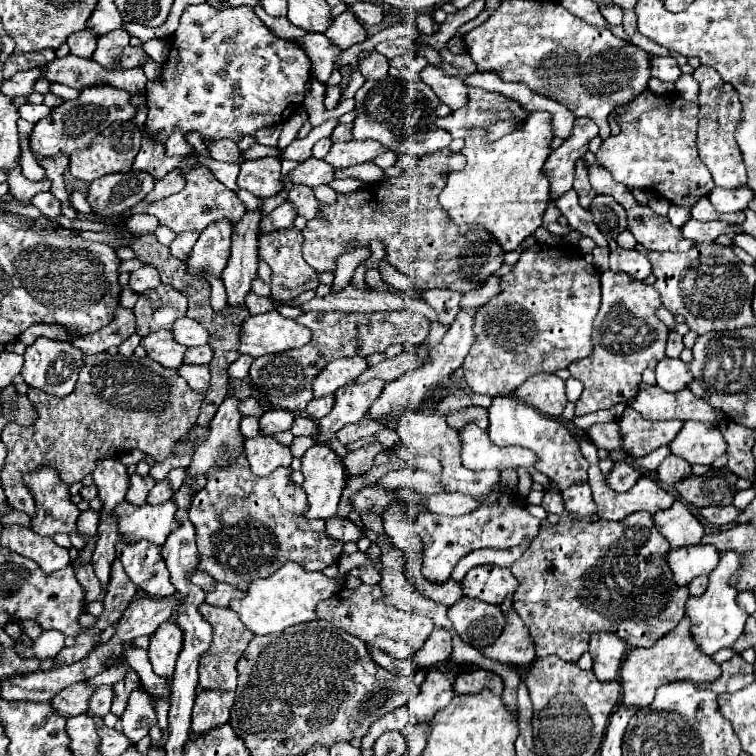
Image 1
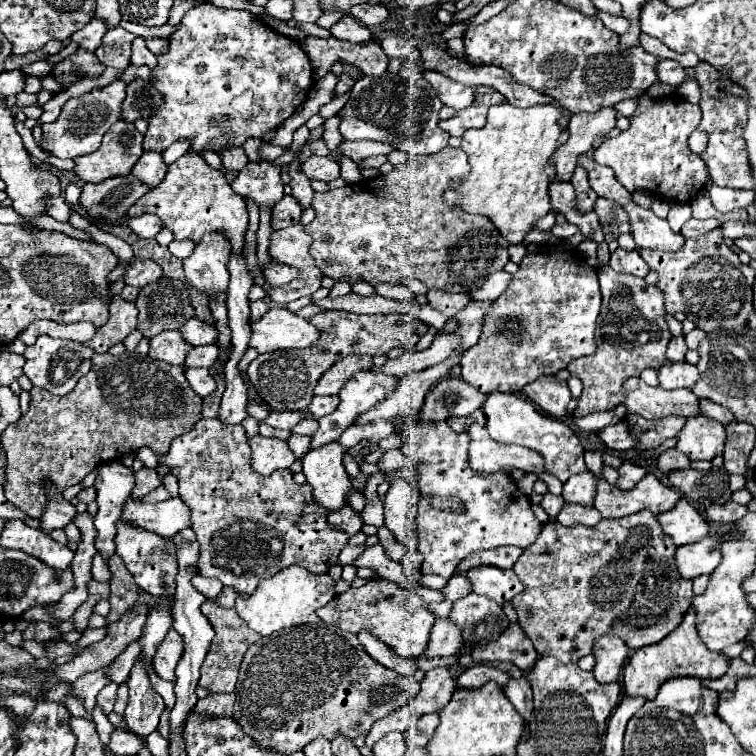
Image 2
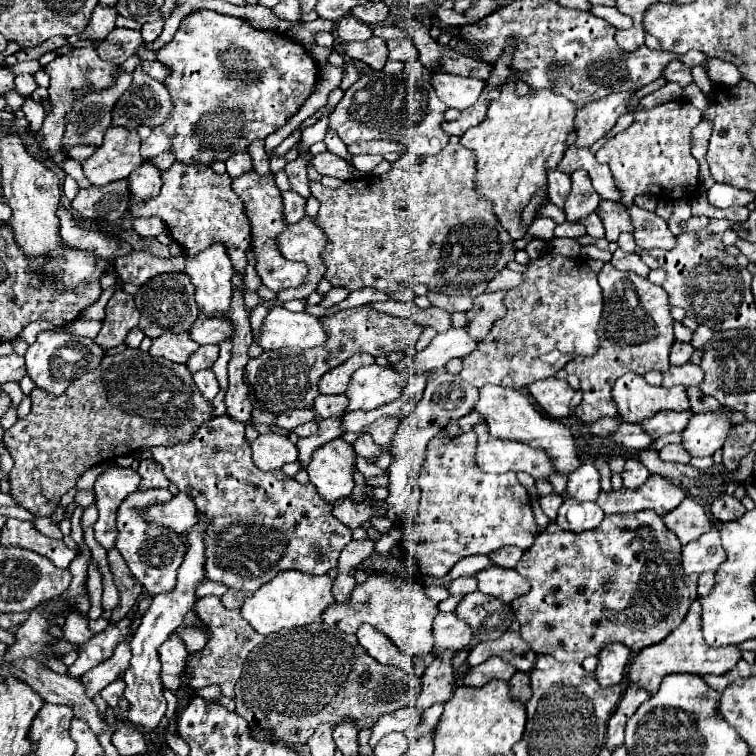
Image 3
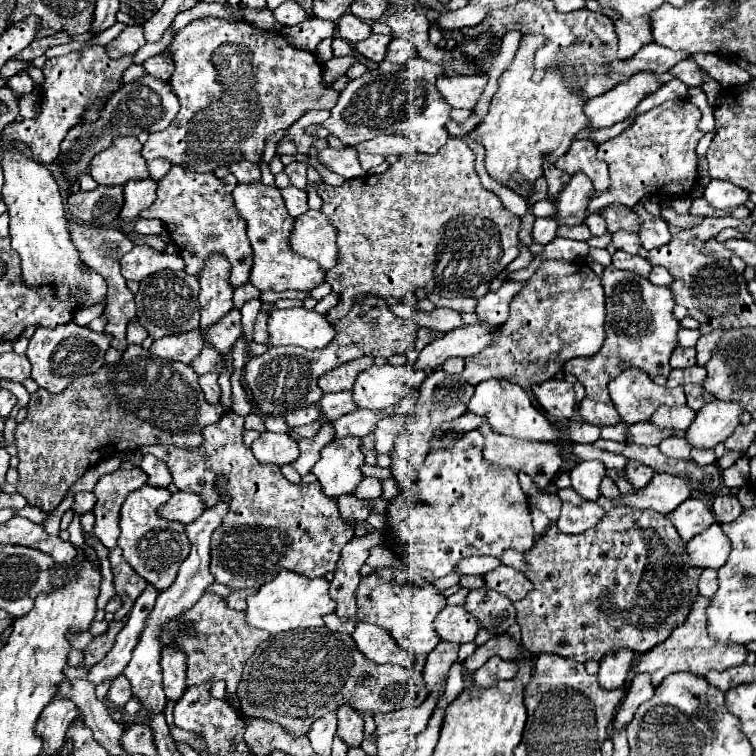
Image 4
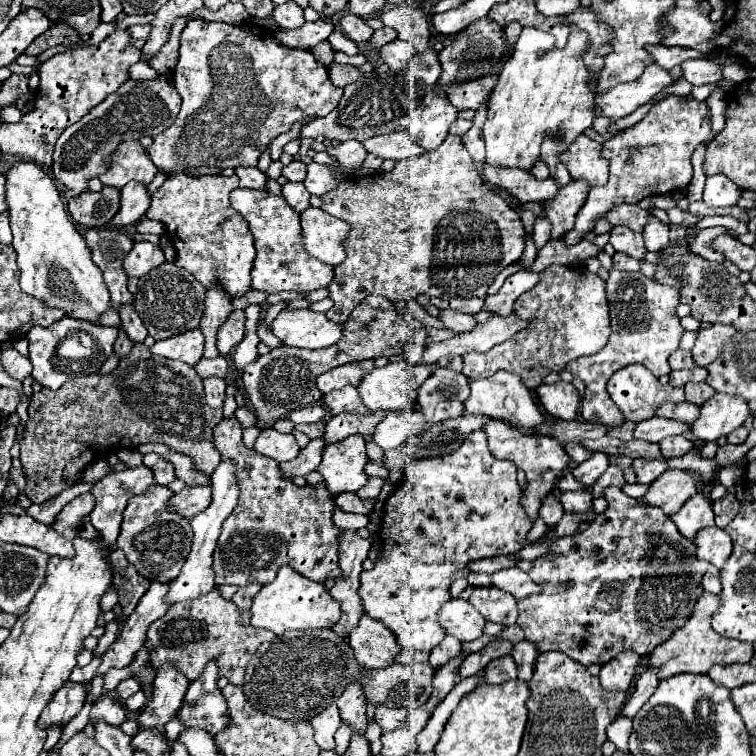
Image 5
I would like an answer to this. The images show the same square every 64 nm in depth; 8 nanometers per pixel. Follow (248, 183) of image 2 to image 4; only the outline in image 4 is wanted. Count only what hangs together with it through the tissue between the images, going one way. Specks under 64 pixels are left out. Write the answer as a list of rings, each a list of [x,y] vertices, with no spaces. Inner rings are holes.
[[[238,184],[232,192],[234,204],[240,212],[240,216],[248,224],[248,238],[252,242],[254,250],[254,266],[250,282],[260,292],[282,292],[282,290],[304,290],[310,292],[318,284],[326,282],[326,270],[320,268],[310,258],[298,256],[290,246],[290,236],[294,228],[294,218],[288,214],[284,198],[278,188],[270,188],[264,184]]]

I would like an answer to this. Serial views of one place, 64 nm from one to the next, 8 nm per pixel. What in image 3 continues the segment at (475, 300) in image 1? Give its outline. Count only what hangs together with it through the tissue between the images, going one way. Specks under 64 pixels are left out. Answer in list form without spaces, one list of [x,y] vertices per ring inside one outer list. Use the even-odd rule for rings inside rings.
[[[504,268],[502,272],[498,272],[490,284],[488,284],[488,292],[496,292],[496,290],[508,290],[518,286],[524,280],[524,272],[514,272],[510,268]]]

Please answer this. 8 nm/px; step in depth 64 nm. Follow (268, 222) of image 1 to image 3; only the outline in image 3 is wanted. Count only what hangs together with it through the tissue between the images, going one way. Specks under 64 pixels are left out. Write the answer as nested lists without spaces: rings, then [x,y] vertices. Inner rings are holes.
[[[292,190],[282,192],[282,198],[284,198],[284,216],[286,216],[286,222],[288,224],[298,222],[304,216],[306,200],[302,196],[298,196],[296,192],[292,192]]]

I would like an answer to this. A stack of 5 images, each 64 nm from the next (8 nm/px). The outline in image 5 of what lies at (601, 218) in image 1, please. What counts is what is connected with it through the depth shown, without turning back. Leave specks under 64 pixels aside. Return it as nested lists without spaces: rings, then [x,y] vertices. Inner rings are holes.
[[[620,204],[620,206],[612,208],[606,218],[608,218],[610,224],[614,224],[614,226],[622,224],[622,226],[628,226],[628,228],[632,228],[632,230],[636,230],[636,232],[642,232],[644,226],[648,224],[648,220],[650,220],[652,216],[650,216],[648,210],[642,210],[640,206]]]

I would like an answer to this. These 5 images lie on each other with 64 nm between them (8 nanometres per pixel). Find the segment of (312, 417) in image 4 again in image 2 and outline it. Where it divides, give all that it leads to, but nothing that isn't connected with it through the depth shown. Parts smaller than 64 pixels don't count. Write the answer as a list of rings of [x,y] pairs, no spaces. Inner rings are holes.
[[[272,412],[266,418],[266,424],[274,426],[274,428],[282,428],[282,430],[290,430],[296,422],[304,420],[306,414],[304,412]]]

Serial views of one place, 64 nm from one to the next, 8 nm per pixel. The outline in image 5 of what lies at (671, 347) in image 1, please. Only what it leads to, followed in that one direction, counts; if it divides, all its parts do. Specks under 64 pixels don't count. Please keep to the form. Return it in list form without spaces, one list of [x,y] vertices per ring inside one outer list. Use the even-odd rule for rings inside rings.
[[[676,350],[670,358],[668,358],[668,364],[672,370],[690,370],[694,368],[694,360],[692,360],[692,354],[690,352],[684,352],[684,350]]]

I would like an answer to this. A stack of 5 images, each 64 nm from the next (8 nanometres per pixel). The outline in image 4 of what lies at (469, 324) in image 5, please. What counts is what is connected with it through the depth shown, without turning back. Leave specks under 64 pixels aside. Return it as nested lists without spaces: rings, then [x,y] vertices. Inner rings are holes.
[[[404,302],[392,304],[390,308],[392,308],[392,312],[396,316],[402,316],[402,318],[414,322],[416,326],[428,326],[428,328],[436,328],[436,330],[442,330],[442,332],[450,332],[454,328],[462,328],[464,326],[462,316],[458,312],[454,312],[454,310],[448,310],[448,308],[436,308],[432,314],[426,314],[426,312],[420,312],[420,310],[412,310]]]

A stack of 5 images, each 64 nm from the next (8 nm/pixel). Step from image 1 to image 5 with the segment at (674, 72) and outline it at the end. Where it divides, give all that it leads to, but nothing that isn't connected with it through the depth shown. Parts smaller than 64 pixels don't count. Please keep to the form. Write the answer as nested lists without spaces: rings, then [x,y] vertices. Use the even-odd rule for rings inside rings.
[[[700,58],[700,60],[688,60],[682,64],[684,70],[684,78],[688,82],[692,82],[694,86],[702,86],[702,84],[710,84],[710,82],[718,82],[722,80],[722,68],[708,60],[708,58]]]

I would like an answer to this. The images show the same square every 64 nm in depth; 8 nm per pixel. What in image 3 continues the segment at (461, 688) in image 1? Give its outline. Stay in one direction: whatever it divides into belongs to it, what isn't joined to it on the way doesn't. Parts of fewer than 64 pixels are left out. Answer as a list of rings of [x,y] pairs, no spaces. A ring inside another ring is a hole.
[[[492,656],[484,664],[480,664],[476,668],[470,668],[468,674],[464,676],[464,684],[468,684],[468,686],[484,686],[484,684],[488,684],[494,678],[510,680],[514,672],[516,672],[516,668],[512,664],[504,662],[498,656]]]

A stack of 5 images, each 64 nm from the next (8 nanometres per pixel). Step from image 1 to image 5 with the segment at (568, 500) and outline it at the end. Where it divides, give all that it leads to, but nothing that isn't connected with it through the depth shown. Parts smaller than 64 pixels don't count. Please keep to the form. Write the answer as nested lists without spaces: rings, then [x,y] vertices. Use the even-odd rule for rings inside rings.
[[[592,452],[592,456],[588,460],[584,460],[582,464],[578,464],[572,474],[574,478],[578,478],[586,488],[590,488],[608,468],[608,454],[604,452]]]

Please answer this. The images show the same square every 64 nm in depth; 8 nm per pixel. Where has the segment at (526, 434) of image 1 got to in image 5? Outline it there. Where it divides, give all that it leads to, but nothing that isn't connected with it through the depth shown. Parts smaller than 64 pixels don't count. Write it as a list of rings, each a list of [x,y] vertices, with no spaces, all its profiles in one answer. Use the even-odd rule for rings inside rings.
[[[498,370],[494,376],[488,376],[488,378],[470,380],[470,396],[464,402],[464,408],[470,414],[484,414],[490,418],[494,416],[494,418],[510,420],[512,424],[518,424],[524,428],[532,428],[532,426],[544,422],[544,414],[540,412],[530,388],[524,386],[524,382],[518,374],[512,374],[506,370]]]

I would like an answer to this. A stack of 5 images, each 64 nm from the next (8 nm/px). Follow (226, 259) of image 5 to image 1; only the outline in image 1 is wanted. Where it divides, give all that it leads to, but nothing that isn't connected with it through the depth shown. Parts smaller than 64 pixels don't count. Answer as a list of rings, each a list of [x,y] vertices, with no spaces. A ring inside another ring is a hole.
[[[190,154],[188,158],[184,158],[178,166],[182,170],[182,176],[186,180],[186,186],[168,196],[168,198],[162,198],[162,200],[156,200],[156,202],[146,202],[146,200],[140,200],[130,212],[132,214],[140,214],[140,212],[146,212],[146,214],[152,214],[158,218],[160,224],[168,226],[170,230],[174,230],[176,234],[182,234],[182,232],[202,232],[206,226],[210,226],[212,222],[218,222],[218,220],[230,220],[232,226],[236,226],[244,214],[246,214],[246,206],[242,204],[242,200],[236,196],[236,192],[228,190],[214,174],[208,166],[200,164],[198,158],[194,154]]]

